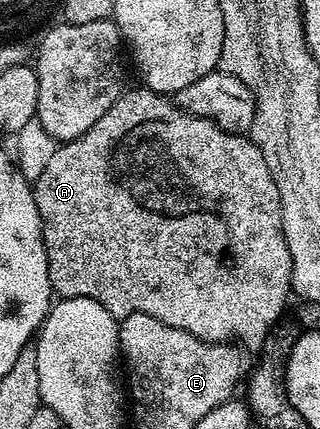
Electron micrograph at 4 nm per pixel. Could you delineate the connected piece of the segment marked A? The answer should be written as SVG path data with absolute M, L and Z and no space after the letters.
M149 89L141 90L127 90L119 95L112 109L108 109L108 113L104 113L104 117L100 117L100 121L96 121L88 133L73 139L71 143L61 144L52 154L44 173L32 183L36 209L42 222L42 244L46 250L48 277L53 294L62 299L96 301L116 321L127 319L129 315L156 317L164 325L192 333L207 343L226 343L233 340L230 339L233 335L238 335L237 342L243 348L246 346L254 353L261 352L262 343L275 324L283 318L286 298L292 295L292 261L282 232L280 193L268 169L268 161L264 161L264 153L260 153L253 139L245 134L226 132L211 119L187 114L165 94Z

